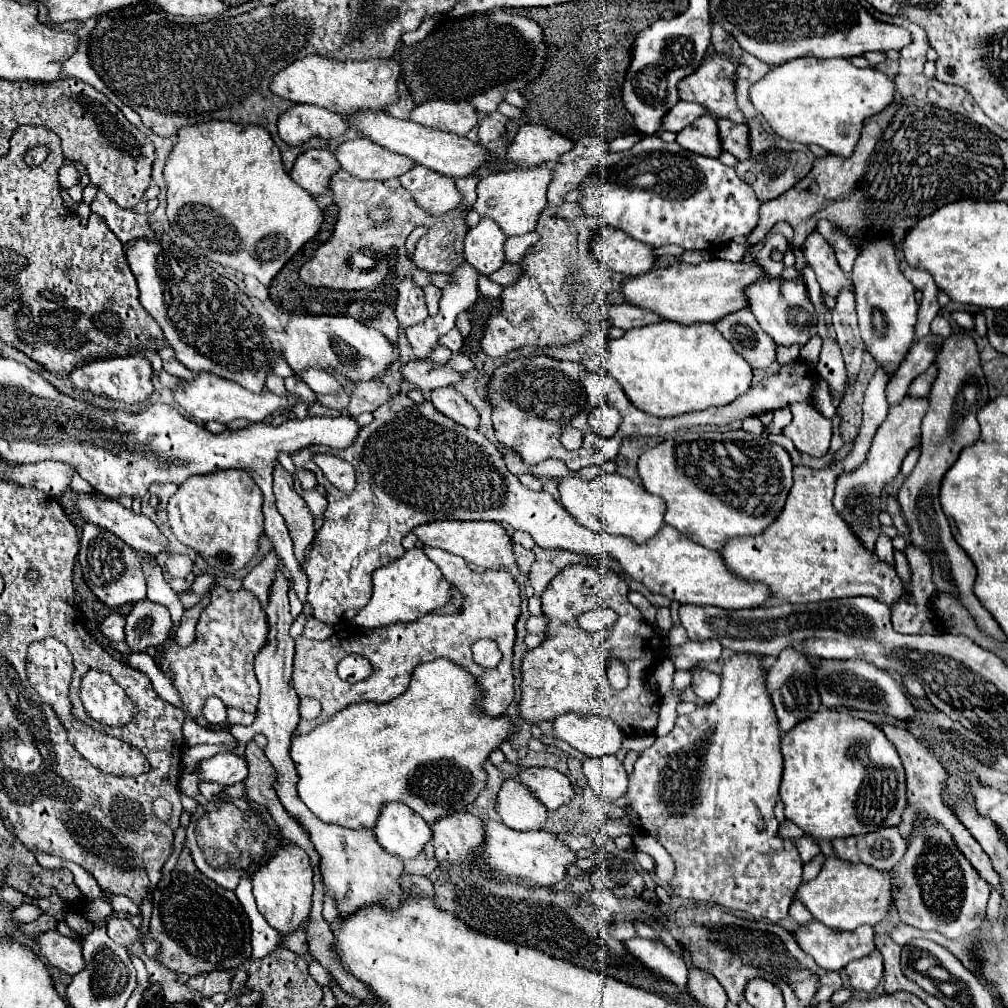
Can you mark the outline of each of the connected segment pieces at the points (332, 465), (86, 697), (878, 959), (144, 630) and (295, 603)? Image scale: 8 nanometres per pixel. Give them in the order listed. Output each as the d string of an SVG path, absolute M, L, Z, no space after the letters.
M314 455L316 465L324 471L324 475L330 479L330 483L334 483L336 487L340 487L342 491L352 491L354 489L354 467L336 457L336 455Z
M90 671L82 679L80 697L92 719L104 725L126 725L134 719L136 707L128 695L104 673Z
M874 949L870 955L856 959L846 965L846 975L850 979L852 989L856 991L872 991L882 979L882 955Z
M144 599L134 603L126 617L126 643L134 653L144 653L148 645L162 645L168 639L170 629L168 607Z
M291 576L288 577L288 582L290 585L290 589L288 593L289 603L290 603L290 613L292 613L292 619L296 621L296 619L298 619L298 615L300 615L300 613L302 612L303 605L302 605L302 602L298 599L294 591L293 579Z

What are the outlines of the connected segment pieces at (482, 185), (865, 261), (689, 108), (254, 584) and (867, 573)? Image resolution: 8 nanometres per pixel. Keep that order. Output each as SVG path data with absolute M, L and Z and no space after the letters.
M532 167L532 169L510 169L498 171L484 177L478 183L478 199L474 203L474 211L480 217L490 217L498 223L498 227L506 235L524 235L536 229L536 221L546 205L546 189L552 181L552 171L548 167Z
M876 239L874 243L866 243L862 247L854 261L852 283L856 293L860 335L866 351L874 357L878 367L882 367L888 375L894 375L914 341L918 303L914 299L914 285L904 279L900 271L900 259L886 239Z
M682 101L678 103L678 107L674 107L674 111L670 111L670 115L666 115L666 123L662 125L664 131L682 131L684 127L688 127L690 123L694 123L698 117L710 115L706 107L698 105L698 103L688 103Z
M270 551L252 571L248 571L248 575L242 579L242 585L246 591L250 591L252 595L258 597L258 601L262 603L262 607L268 603L268 593L270 593L270 583L274 581L276 569L278 569L280 561L276 551Z
M882 369L874 373L864 395L864 421L858 437L854 439L852 451L840 463L830 463L822 469L810 469L802 465L794 467L794 485L786 507L782 509L784 513L762 535L730 539L730 543L726 543L726 547L720 551L726 565L738 577L764 581L772 591L772 599L812 603L866 595L892 605L902 597L902 581L896 575L894 567L880 561L876 553L866 551L864 543L858 539L858 535L854 535L854 531L846 525L842 515L832 505L836 479L842 473L858 469L866 461L874 431L878 429L882 419L886 419L888 401L884 391L888 379L890 377Z

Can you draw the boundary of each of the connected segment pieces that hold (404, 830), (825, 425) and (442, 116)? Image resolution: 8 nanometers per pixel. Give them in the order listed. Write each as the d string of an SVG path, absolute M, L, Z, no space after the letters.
M404 803L384 805L374 827L378 843L400 859L414 859L432 839L430 825Z
M792 403L792 423L782 431L790 437L798 451L812 457L822 457L830 449L832 423L808 403Z
M430 99L410 113L410 121L456 135L466 135L478 123L478 113L470 101Z

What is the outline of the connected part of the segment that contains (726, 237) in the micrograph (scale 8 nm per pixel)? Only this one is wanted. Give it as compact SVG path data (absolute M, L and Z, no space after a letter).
M656 135L642 137L628 151L606 153L602 161L594 167L594 171L578 183L578 189L582 191L580 207L584 215L598 215L604 221L604 225L622 229L630 237L652 247L674 243L684 249L718 251L734 237L748 235L758 223L760 201L750 189L750 185L738 179L732 167L722 165L714 157L686 151L676 141L666 143Z

